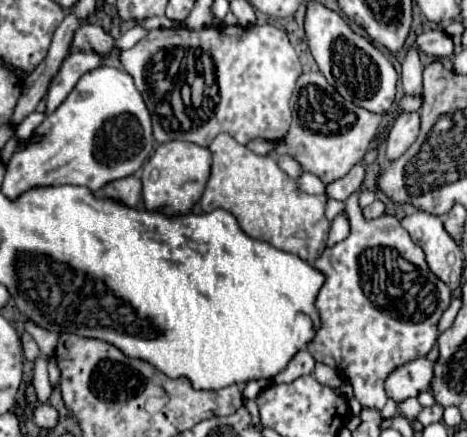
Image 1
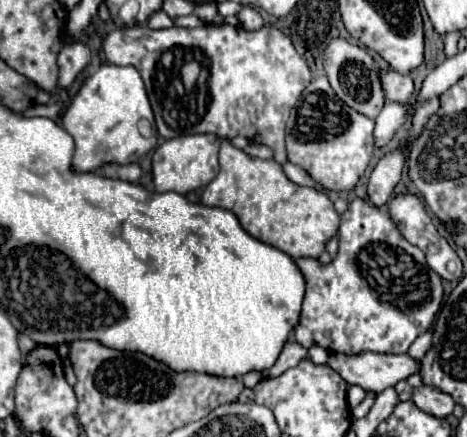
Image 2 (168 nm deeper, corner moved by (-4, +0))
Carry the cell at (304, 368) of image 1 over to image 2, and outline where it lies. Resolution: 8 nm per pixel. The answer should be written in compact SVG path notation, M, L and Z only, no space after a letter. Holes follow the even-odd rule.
M291 340L291 342L287 342L287 346L283 348L283 354L277 358L275 366L271 366L271 370L265 370L263 376L265 376L265 378L277 378L277 376L281 376L285 370L297 366L297 364L299 364L301 360L305 360L307 356L309 356L307 350L305 350L303 346L299 346L299 342Z

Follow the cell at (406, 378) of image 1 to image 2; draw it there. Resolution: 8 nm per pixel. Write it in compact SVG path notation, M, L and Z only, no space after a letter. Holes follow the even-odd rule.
M331 354L329 366L351 386L361 386L363 390L383 392L393 388L397 382L407 380L413 374L419 374L419 360L409 354L393 356L393 354Z

